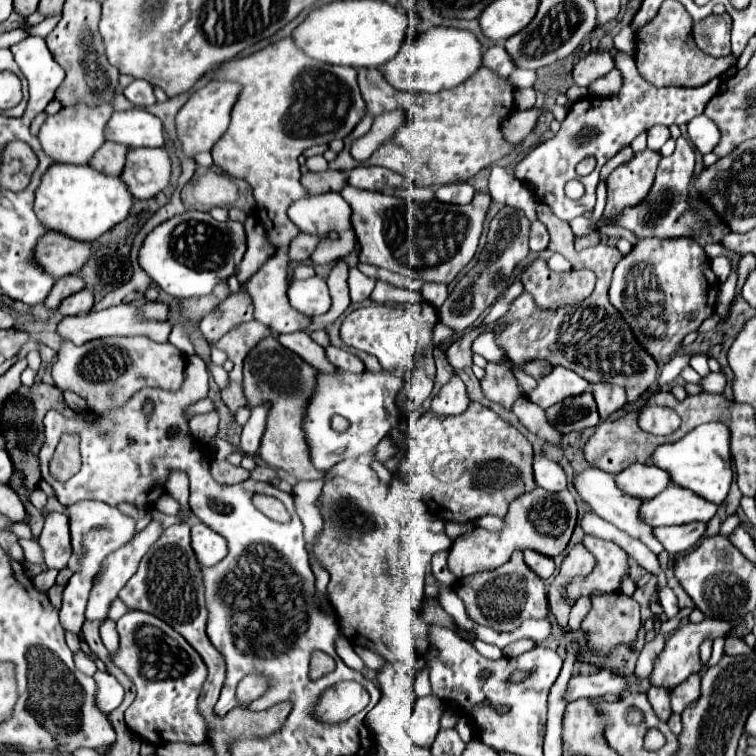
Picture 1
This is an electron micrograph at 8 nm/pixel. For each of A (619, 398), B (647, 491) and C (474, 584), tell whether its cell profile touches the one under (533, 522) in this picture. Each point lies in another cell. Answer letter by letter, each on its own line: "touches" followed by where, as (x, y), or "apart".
A: apart
B: apart
C: touches (495, 567)

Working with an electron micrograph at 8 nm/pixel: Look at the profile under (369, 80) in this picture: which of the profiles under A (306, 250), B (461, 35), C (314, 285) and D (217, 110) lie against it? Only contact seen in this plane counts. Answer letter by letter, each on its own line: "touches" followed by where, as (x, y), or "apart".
A: apart
B: touches (423, 91)
C: apart
D: apart

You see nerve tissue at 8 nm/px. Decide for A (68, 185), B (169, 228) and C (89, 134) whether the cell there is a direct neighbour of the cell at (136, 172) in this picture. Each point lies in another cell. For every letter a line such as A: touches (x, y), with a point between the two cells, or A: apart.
A: touches (127, 187)
B: apart
C: apart

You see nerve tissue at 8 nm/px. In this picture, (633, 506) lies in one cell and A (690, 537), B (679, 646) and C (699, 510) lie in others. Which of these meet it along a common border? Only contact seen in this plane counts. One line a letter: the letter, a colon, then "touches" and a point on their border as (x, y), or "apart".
A: touches (657, 539)
B: apart
C: touches (640, 516)

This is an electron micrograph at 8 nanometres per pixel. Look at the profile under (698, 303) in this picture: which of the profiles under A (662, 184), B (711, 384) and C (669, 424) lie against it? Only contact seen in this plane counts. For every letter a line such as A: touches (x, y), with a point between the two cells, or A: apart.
A: touches (665, 238)
B: apart
C: apart

